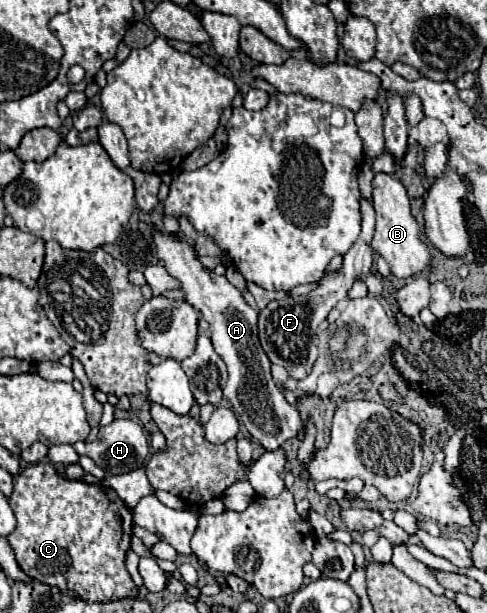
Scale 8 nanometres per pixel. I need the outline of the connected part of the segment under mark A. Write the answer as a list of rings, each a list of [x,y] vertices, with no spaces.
[[[153,230],[153,242],[159,262],[175,280],[179,280],[181,292],[185,294],[185,302],[199,310],[209,322],[213,348],[225,360],[229,370],[229,380],[223,388],[223,396],[229,400],[231,410],[241,418],[249,434],[259,440],[265,450],[275,450],[275,446],[293,440],[303,428],[303,422],[299,418],[299,412],[285,400],[281,388],[271,378],[271,362],[257,338],[259,312],[245,302],[243,294],[225,278],[225,275],[217,275],[207,270],[201,264],[195,246],[185,242],[181,234],[175,236],[163,230]]]

